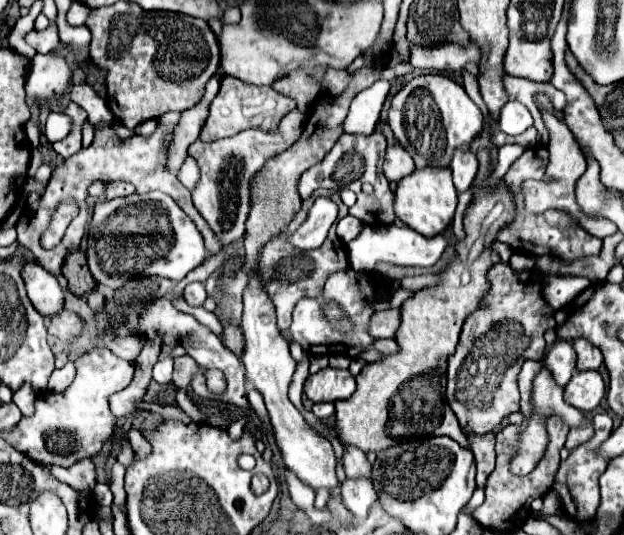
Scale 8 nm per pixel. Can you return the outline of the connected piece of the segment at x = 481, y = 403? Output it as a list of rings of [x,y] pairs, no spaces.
[[[498,262],[488,272],[490,294],[482,308],[472,312],[462,328],[456,354],[448,360],[446,400],[470,434],[488,434],[504,416],[520,410],[516,378],[524,360],[542,360],[546,354],[544,332],[554,328],[554,308],[544,300],[544,276],[538,270],[514,270]]]

